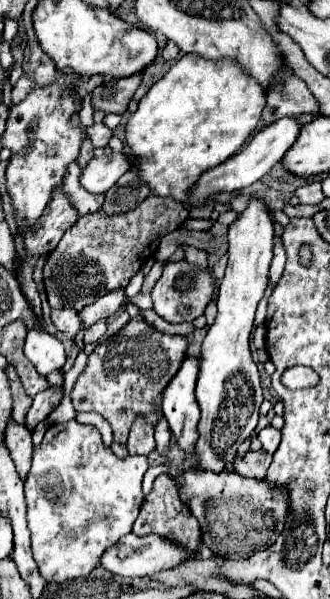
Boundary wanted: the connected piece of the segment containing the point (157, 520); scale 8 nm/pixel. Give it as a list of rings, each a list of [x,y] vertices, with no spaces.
[[[162,473],[156,477],[152,493],[146,497],[146,503],[140,509],[140,515],[138,515],[132,531],[136,535],[148,535],[148,533],[164,535],[164,537],[170,537],[172,541],[182,541],[188,549],[194,549],[194,551],[198,551],[198,545],[200,545],[198,519],[190,513],[186,503],[182,503],[182,499],[178,495],[178,487],[168,473]]]

